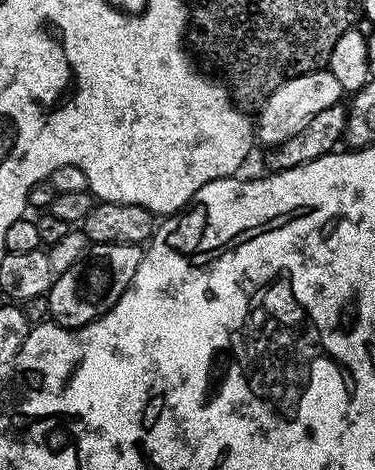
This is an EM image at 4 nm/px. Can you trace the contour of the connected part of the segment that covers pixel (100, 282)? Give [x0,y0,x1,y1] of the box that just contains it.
[46,243,141,327]

